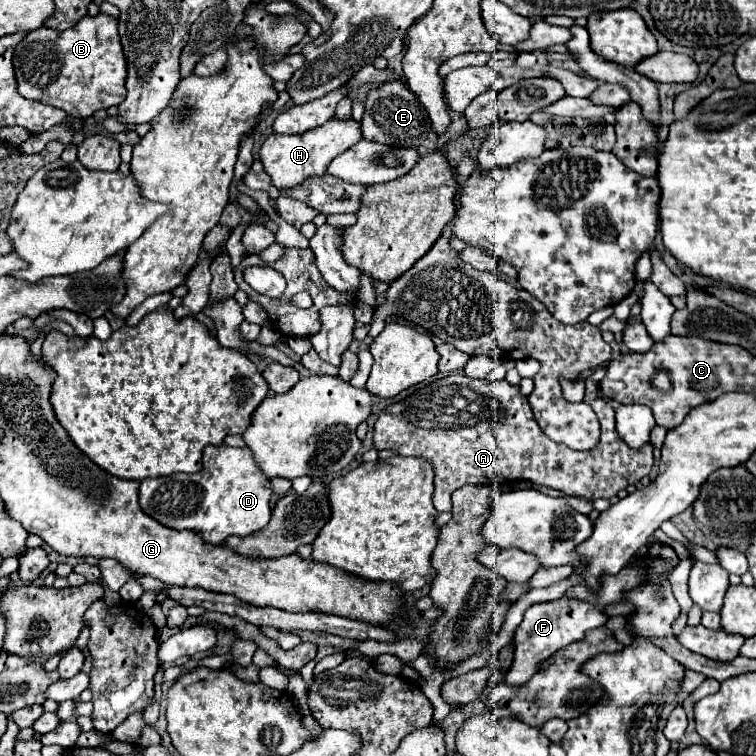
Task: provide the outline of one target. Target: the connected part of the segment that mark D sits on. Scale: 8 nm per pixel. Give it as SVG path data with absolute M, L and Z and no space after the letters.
M207 446L201 472L145 478L139 488L139 504L145 514L173 530L197 532L209 544L221 544L231 534L247 536L267 526L271 496L271 484L259 474L251 450L229 446Z

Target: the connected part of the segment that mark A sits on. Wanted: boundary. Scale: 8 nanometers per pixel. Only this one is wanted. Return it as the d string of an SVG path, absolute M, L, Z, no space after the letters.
M463 372L443 376L441 380L435 380L427 384L423 390L415 390L407 398L403 398L397 404L389 404L385 410L381 410L375 430L373 430L373 444L375 450L395 450L399 456L415 456L429 460L433 470L435 470L435 494L433 494L433 506L443 512L451 510L451 492L467 486L467 484L507 484L507 482L517 482L517 480L527 480L533 484L545 484L557 490L563 490L569 496L581 496L585 500L595 500L595 498L613 498L617 496L619 490L627 488L629 484L637 484L645 474L651 472L653 466L653 446L645 444L643 448L629 448L623 444L623 440L613 434L613 408L611 404L599 394L597 380L587 378L585 382L585 404L589 404L599 422L601 422L601 440L595 448L577 452L557 442L551 442L547 438L533 414L531 406L527 402L527 396L519 394L517 386L511 386L509 382L487 382L487 380L475 380L465 376Z

